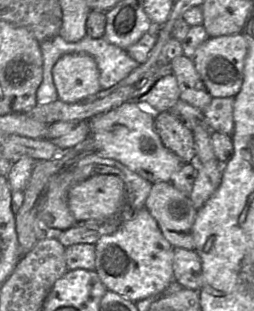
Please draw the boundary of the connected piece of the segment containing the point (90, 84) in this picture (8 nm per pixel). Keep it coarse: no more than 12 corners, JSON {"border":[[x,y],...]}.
{"border":[[86,53],[63,55],[52,75],[58,99],[82,101],[102,89]]}

